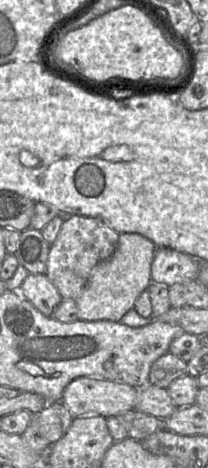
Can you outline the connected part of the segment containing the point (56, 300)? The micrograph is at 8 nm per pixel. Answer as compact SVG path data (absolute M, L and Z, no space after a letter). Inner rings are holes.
M29 273L20 287L20 294L47 317L52 317L62 301L59 291L46 274Z

